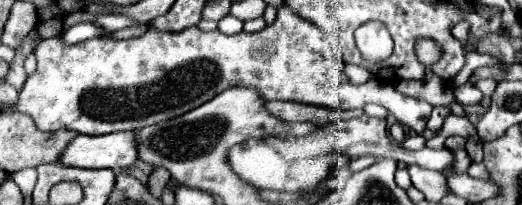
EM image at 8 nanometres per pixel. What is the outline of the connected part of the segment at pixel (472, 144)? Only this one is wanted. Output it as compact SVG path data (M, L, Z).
M469 137L465 148L473 162L481 162L483 160L483 145L478 137Z

